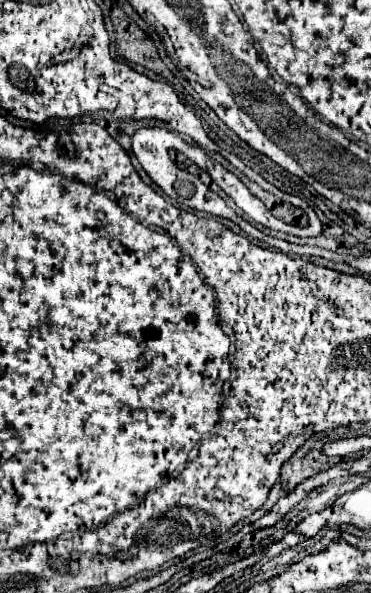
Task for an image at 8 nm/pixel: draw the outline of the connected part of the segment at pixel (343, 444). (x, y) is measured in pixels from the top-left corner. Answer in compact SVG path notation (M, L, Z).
M342 438L336 442L328 442L322 448L324 456L346 456L352 454L352 438Z

